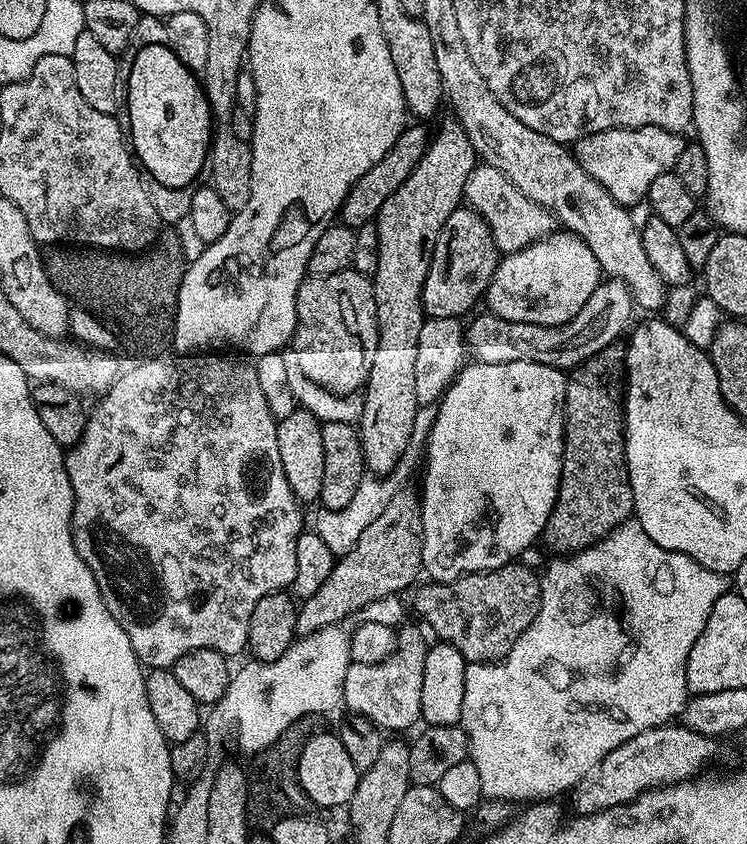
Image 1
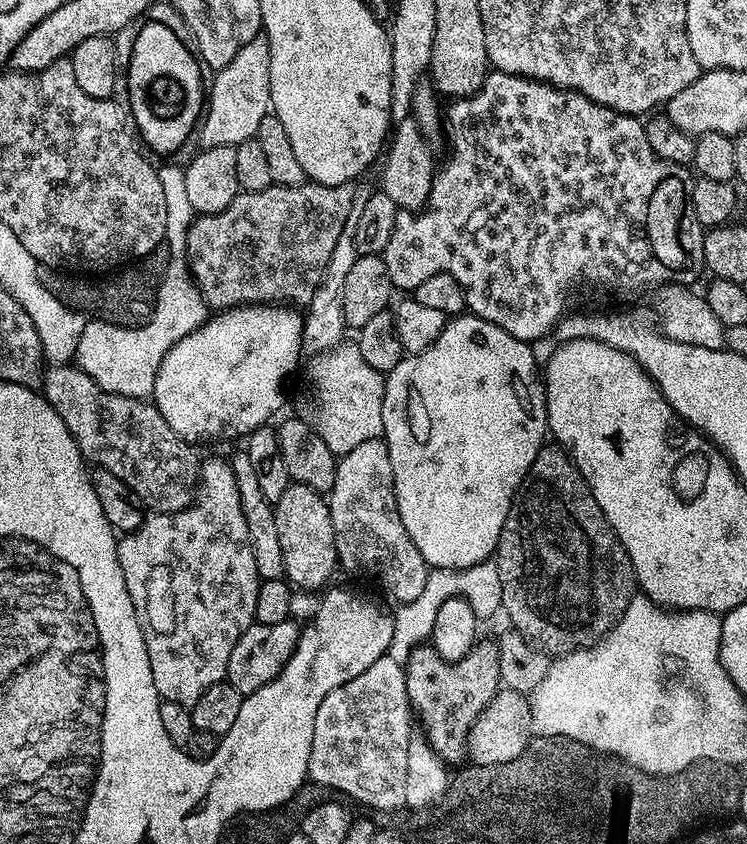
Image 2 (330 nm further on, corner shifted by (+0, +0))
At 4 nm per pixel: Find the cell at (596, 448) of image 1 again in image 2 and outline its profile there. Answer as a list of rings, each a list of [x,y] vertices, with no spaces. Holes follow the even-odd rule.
[[[559,446],[541,448],[534,458],[530,470],[524,475],[524,481],[520,483],[520,489],[517,490],[516,497],[512,499],[508,517],[502,526],[502,534],[496,543],[494,562],[498,566],[498,578],[502,578],[502,612],[503,615],[508,615],[508,620],[512,623],[509,625],[553,657],[564,656],[568,652],[589,648],[598,643],[620,621],[622,614],[630,606],[633,596],[637,595],[638,592],[634,566],[630,562],[630,554],[626,554],[626,550],[620,539],[614,534],[610,522],[606,522],[598,502],[594,502],[594,494],[590,494],[587,482],[584,481],[582,474],[576,469],[576,463]]]

